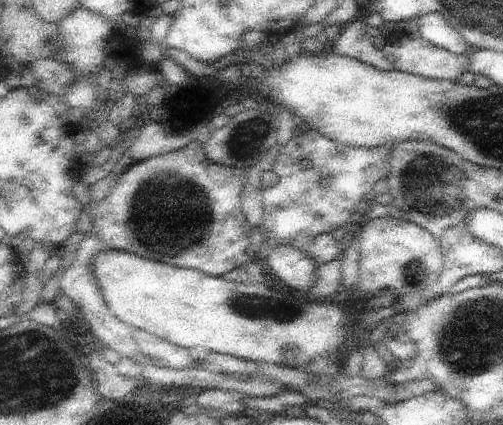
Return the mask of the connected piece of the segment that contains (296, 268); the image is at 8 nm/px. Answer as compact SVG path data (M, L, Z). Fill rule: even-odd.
M291 245L276 246L268 257L266 269L277 275L289 287L302 293L309 291L316 279L314 260Z

